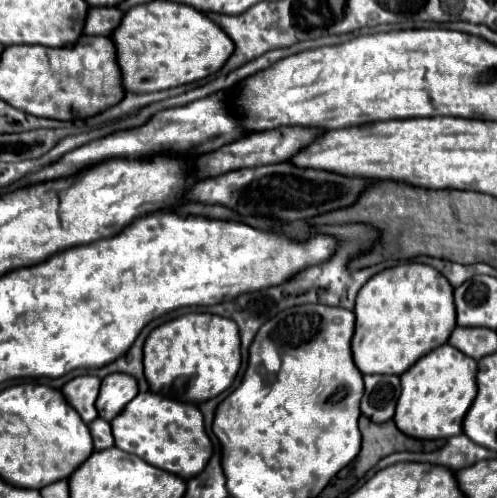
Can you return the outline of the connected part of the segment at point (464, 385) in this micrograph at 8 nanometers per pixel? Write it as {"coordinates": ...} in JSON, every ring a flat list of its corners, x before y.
{"coordinates":[[443,344,401,374,401,396,395,410,397,428,413,438,449,438,463,432,463,418,477,396,477,362,451,344]]}

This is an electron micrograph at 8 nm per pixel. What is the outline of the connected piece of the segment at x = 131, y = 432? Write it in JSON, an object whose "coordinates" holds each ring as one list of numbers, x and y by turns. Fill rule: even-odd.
{"coordinates":[[155,392,137,394,111,422,111,428,117,448,185,480,189,480,189,476,197,476,213,454,213,444,205,432,201,410,189,402,171,400]]}

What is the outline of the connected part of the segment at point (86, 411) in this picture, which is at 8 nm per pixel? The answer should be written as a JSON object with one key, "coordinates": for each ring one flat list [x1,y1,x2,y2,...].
{"coordinates":[[77,376,63,386,65,398,85,420,85,424,91,424,97,418,95,400,97,400,99,386,101,386,101,380,97,376]]}

